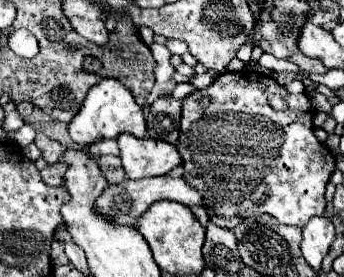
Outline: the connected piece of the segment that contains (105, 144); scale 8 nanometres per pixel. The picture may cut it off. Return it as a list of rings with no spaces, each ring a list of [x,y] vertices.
[[[101,139],[93,145],[89,145],[89,151],[93,157],[101,157],[101,155],[117,155],[119,153],[119,147],[117,147],[117,141],[115,139]]]

